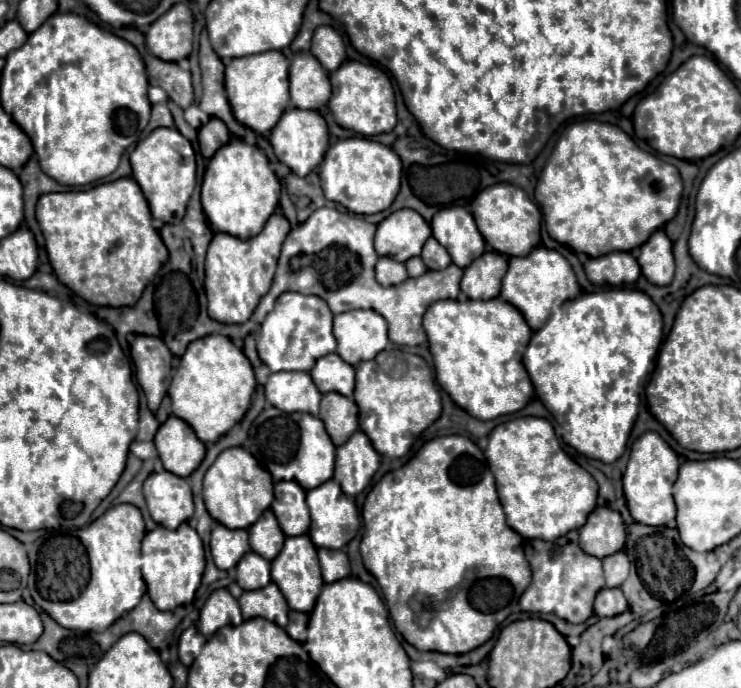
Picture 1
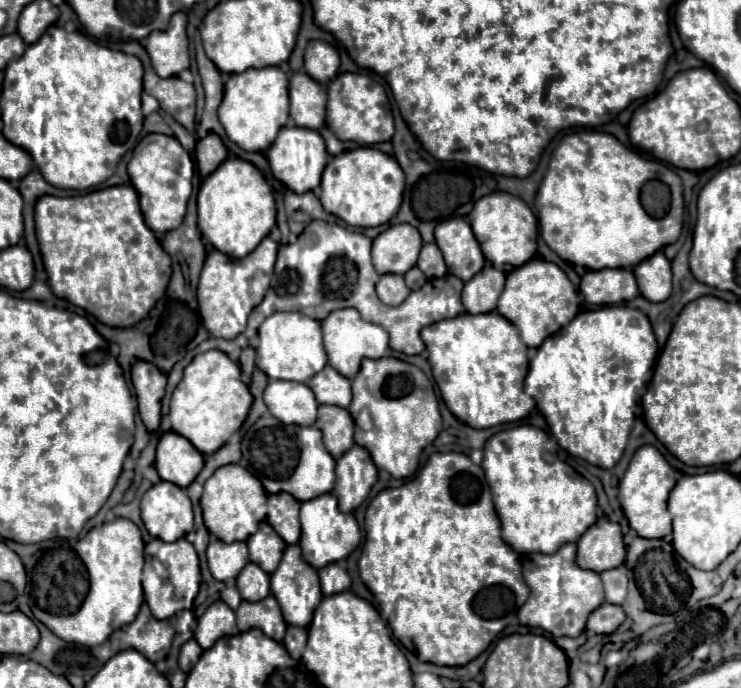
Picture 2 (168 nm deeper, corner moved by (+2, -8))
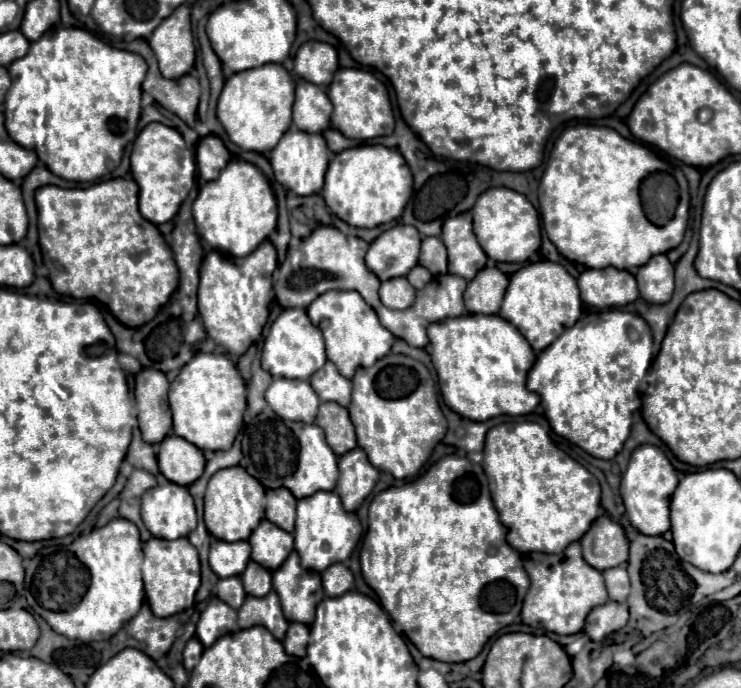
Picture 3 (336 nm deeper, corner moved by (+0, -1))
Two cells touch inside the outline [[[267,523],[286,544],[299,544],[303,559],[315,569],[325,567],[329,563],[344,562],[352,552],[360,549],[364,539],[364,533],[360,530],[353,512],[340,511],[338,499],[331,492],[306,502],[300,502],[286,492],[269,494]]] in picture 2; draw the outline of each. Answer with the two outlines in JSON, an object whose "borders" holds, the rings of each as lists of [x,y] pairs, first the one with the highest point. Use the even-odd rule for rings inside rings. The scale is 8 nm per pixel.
{"borders":[[[[281,492],[269,494],[267,500],[267,523],[282,537],[286,544],[299,544],[302,534],[299,510],[301,502]]],[[[331,492],[301,502],[299,519],[302,529],[299,539],[302,557],[315,569],[325,567],[329,563],[344,562],[352,552],[358,551],[362,545],[364,533],[360,530],[353,512],[340,511],[338,499]]]]}

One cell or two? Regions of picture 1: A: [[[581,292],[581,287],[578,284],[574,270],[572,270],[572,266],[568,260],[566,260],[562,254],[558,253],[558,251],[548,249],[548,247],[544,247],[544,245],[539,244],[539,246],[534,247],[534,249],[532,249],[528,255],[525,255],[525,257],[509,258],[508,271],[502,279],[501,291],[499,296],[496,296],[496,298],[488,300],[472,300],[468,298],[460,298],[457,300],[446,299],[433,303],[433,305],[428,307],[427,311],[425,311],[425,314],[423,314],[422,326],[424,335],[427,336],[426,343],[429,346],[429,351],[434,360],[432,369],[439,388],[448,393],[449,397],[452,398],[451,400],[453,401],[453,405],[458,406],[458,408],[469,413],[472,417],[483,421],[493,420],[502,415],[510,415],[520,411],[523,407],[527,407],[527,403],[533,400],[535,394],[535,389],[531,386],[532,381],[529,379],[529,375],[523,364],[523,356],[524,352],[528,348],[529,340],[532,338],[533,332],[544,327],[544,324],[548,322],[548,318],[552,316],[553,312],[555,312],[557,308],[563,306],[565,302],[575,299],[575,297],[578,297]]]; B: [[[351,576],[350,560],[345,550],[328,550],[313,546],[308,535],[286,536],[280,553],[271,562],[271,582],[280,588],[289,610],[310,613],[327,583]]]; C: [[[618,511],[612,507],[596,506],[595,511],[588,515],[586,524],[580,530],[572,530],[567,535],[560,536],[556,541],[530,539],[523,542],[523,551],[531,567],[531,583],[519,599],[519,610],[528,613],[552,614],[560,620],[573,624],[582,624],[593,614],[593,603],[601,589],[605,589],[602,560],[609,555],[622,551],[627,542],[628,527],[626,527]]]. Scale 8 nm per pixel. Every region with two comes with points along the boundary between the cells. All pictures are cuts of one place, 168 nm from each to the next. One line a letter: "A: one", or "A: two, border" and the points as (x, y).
A: two, border (498, 296), (509, 302), (520, 313), (532, 332)
B: two, border (317, 548), (316, 553), (320, 574), (325, 583)
C: two, border (579, 530), (578, 546), (585, 553), (592, 554), (601, 560)

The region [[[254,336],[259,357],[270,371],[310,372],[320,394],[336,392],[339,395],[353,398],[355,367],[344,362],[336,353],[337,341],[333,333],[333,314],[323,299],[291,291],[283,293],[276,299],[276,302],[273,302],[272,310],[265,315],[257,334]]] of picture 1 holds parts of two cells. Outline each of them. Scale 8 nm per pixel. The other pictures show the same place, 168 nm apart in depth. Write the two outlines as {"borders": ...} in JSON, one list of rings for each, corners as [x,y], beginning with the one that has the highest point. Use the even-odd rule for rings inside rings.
{"borders":[[[[291,291],[283,293],[276,299],[276,302],[273,302],[272,310],[265,315],[254,336],[259,357],[272,372],[310,372],[314,368],[316,360],[336,352],[337,348],[337,341],[333,333],[333,314],[330,312],[328,304],[316,296]]],[[[336,352],[316,360],[310,375],[320,394],[336,392],[339,395],[353,398],[355,367],[344,362]]]]}

